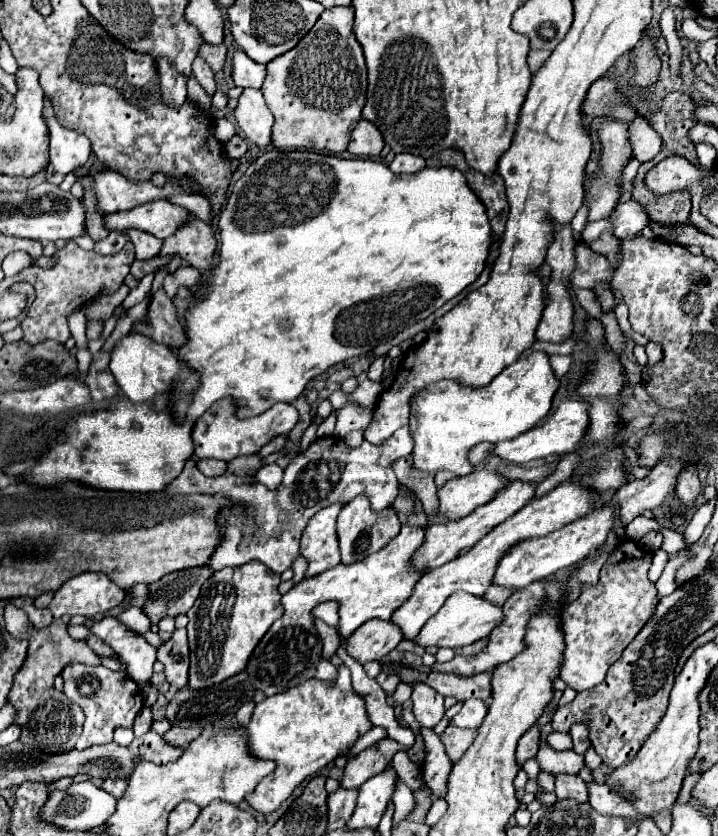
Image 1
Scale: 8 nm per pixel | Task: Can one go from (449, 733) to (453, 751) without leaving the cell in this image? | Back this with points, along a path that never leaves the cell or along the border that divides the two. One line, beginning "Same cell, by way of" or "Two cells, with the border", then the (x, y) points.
Same cell, by way of (458, 743)

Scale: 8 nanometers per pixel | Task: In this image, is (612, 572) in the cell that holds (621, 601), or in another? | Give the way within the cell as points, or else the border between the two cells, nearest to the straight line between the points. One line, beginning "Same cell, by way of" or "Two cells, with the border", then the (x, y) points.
Same cell, by way of (627, 587)

